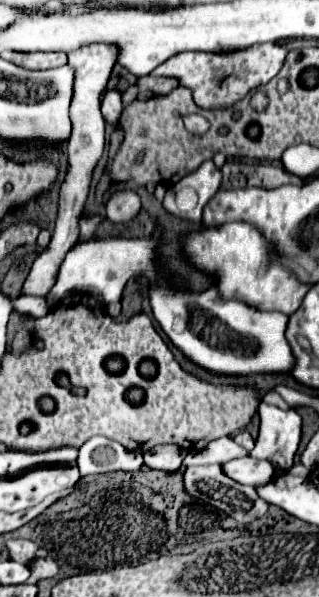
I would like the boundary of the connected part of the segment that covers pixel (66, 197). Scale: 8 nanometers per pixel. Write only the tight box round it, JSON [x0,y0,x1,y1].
[22,42,118,296]

